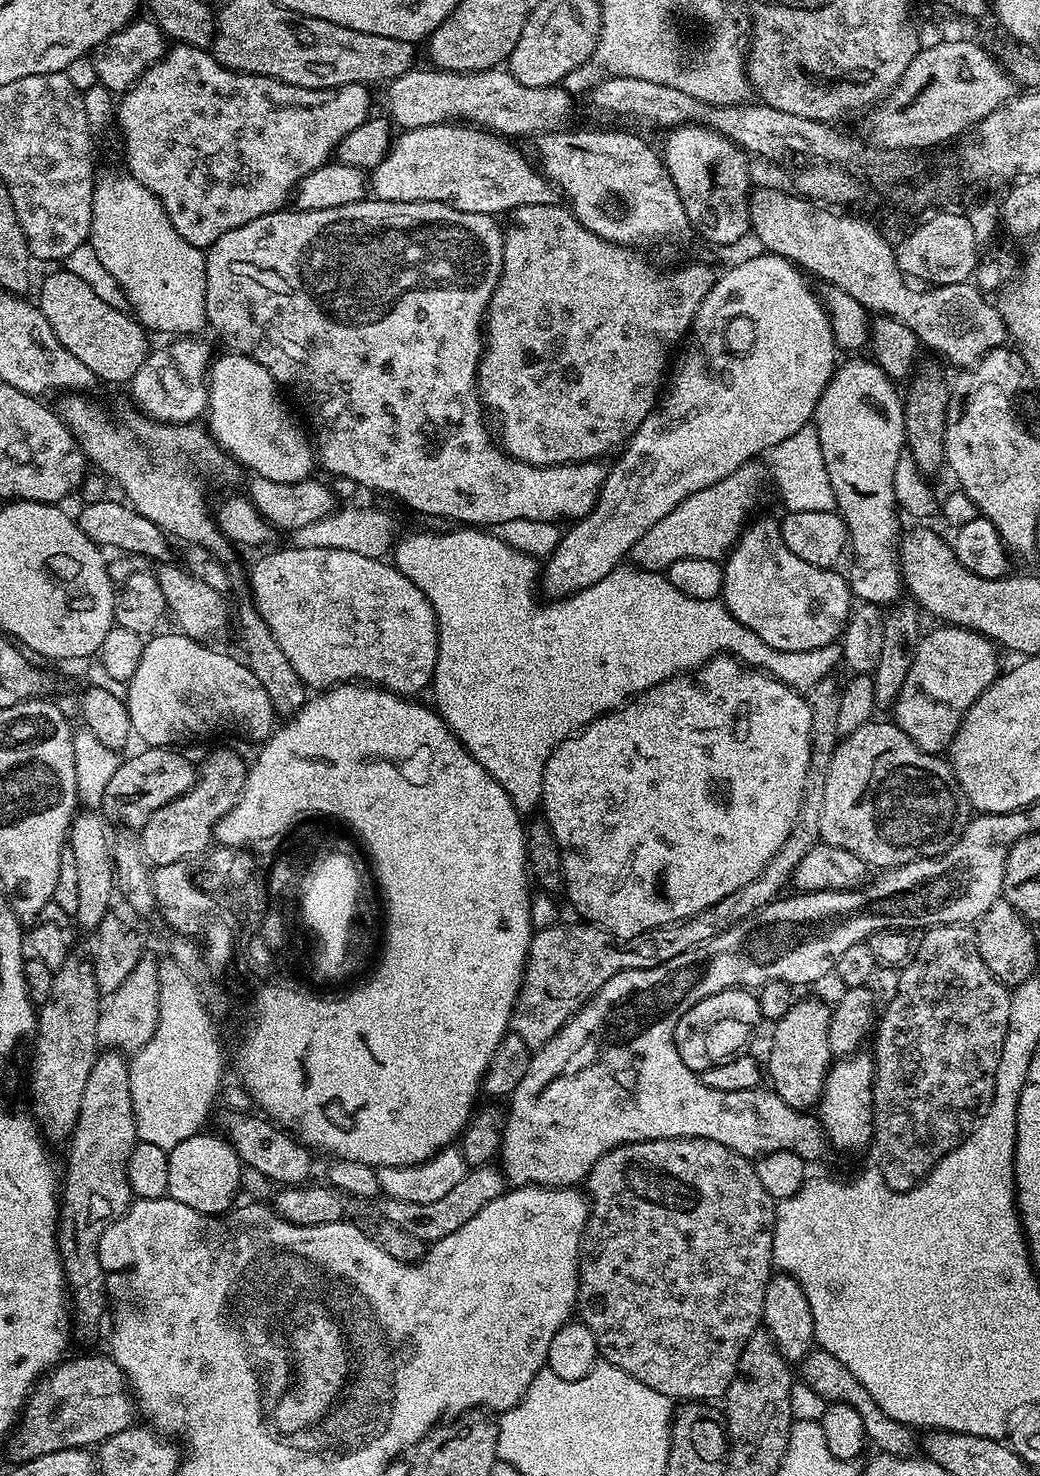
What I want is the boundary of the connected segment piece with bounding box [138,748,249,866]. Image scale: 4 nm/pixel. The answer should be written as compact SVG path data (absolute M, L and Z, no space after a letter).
M216 748L204 761L199 761L194 786L178 798L166 802L139 829L138 843L145 860L152 866L165 866L179 860L191 861L209 851L212 831L241 801L248 780L249 765L232 748Z

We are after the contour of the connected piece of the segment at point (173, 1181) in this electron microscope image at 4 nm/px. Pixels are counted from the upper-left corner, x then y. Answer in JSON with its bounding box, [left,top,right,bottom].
[167,1134,242,1216]

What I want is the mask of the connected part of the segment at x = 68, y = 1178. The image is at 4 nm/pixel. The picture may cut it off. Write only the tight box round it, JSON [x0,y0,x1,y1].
[56,1050,138,1328]

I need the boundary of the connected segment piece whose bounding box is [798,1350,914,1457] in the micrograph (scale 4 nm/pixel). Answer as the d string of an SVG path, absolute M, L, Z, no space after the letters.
M812 1350L803 1360L799 1361L798 1368L800 1368L799 1379L808 1384L810 1390L814 1390L823 1401L846 1404L861 1416L861 1420L864 1423L865 1437L870 1441L871 1446L873 1444L876 1447L876 1450L890 1456L907 1457L911 1453L908 1451L912 1448L912 1435L914 1434L909 1425L887 1416L873 1402L870 1394L866 1394L864 1388L854 1376L838 1362L838 1358L834 1358L828 1352Z

